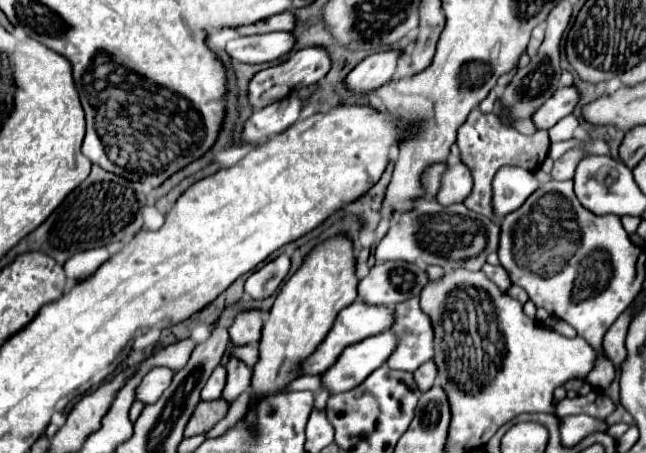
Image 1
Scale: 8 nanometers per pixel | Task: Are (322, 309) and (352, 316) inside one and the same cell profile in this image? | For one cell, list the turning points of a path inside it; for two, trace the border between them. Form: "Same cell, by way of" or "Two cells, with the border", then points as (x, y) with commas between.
Two cells, with the border (299, 376), (301, 363), (307, 357), (310, 357), (314, 350), (317, 350), (322, 340), (329, 334), (337, 315), (344, 308), (347, 308), (359, 299)

